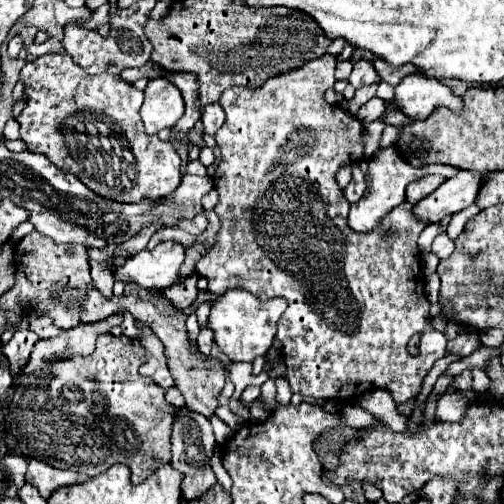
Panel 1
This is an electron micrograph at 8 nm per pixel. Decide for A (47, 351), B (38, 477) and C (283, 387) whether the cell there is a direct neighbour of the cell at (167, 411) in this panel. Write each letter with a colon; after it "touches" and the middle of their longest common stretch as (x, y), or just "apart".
A: touches (60, 359)
B: touches (58, 467)
C: apart

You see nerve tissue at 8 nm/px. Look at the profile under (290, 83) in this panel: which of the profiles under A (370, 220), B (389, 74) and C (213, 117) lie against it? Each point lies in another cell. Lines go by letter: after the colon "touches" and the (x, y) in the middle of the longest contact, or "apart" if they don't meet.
A: touches (372, 229)
B: apart
C: touches (224, 118)

